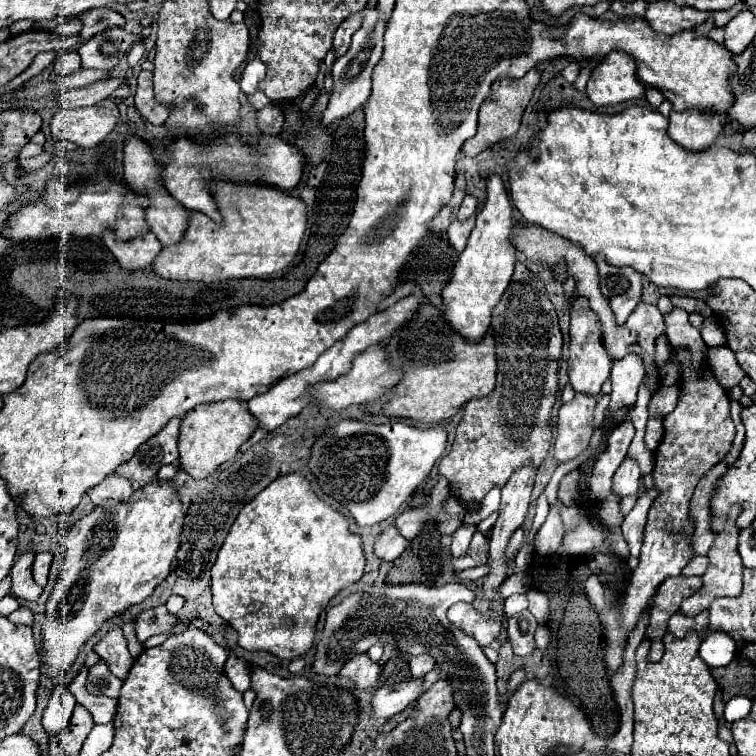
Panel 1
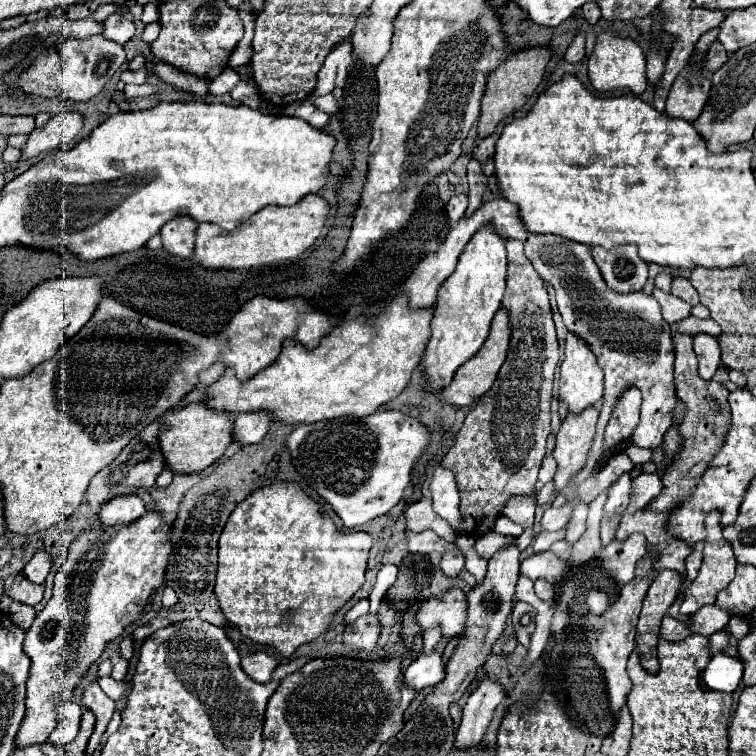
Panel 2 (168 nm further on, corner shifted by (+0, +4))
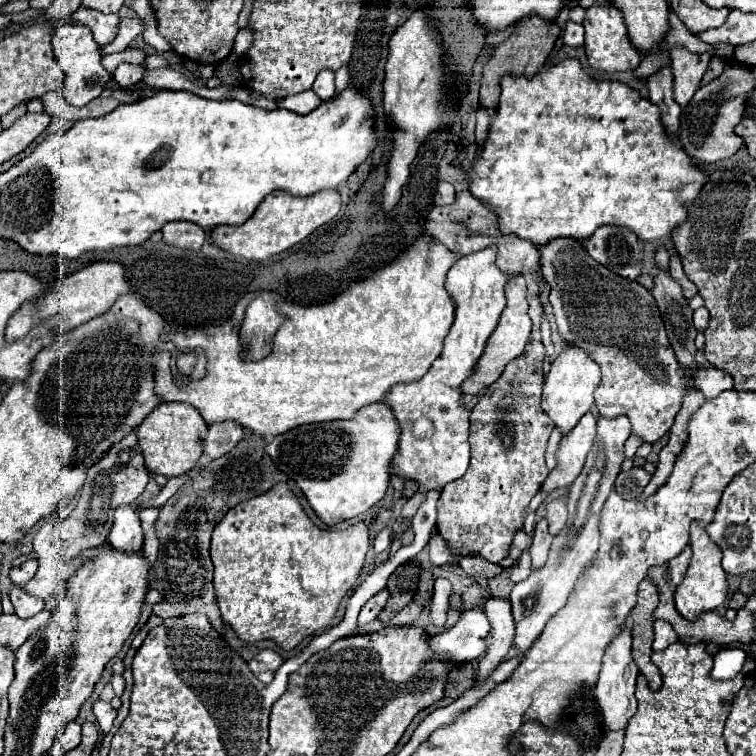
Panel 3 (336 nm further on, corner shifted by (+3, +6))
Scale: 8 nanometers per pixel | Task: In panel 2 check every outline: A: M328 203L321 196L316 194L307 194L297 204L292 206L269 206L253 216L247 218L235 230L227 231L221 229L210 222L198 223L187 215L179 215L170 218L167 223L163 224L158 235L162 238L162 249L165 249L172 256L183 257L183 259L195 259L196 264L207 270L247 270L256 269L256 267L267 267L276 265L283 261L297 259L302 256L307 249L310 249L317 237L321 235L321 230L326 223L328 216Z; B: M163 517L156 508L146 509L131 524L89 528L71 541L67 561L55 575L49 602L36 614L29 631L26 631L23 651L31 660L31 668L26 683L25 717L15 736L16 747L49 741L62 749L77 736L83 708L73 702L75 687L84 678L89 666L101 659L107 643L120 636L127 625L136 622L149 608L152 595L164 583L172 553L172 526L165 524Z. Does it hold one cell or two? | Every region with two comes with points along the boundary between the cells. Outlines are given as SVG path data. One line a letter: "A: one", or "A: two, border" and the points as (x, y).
A: two, border (198, 223), (194, 233), (191, 257)
B: two, border (72, 699), (69, 698), (62, 701), (57, 706), (57, 721), (48, 733), (48, 740)

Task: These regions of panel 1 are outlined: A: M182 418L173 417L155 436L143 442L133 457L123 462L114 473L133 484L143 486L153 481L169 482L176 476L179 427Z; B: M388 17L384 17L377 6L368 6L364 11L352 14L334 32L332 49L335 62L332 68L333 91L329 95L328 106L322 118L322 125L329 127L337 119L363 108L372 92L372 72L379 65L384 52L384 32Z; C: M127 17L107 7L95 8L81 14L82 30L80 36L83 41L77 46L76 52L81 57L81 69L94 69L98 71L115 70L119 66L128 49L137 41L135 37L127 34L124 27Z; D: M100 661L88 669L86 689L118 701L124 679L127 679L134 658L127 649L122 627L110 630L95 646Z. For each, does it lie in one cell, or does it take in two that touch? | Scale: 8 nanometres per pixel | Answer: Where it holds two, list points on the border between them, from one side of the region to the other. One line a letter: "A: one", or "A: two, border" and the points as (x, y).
A: two, border (176, 463), (164, 464), (156, 473), (156, 480)
B: two, border (362, 12), (360, 25), (352, 34), (348, 48), (340, 57), (335, 59)
C: two, border (123, 28), (109, 28), (83, 41)
D: two, border (102, 659), (108, 669), (123, 680)

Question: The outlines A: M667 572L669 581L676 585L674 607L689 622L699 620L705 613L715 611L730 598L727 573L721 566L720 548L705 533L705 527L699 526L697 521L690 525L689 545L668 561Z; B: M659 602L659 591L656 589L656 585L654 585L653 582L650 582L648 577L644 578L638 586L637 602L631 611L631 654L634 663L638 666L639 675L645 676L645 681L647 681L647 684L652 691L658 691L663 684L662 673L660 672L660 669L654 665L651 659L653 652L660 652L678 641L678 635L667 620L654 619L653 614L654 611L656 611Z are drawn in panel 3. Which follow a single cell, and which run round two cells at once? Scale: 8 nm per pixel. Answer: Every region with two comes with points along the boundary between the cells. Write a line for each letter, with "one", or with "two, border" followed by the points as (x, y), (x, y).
A: two, border (689, 544), (691, 555), (683, 577), (676, 585)
B: two, border (655, 619), (652, 623), (651, 649), (653, 651)

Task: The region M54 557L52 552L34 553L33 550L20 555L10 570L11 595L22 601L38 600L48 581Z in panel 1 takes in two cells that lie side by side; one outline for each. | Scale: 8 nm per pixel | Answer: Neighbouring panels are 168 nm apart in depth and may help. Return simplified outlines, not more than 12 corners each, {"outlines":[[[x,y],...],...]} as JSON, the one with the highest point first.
{"outlines":[[[34,551],[16,558],[10,593],[24,602],[38,600],[44,587],[33,579]],[[52,552],[35,553],[33,579],[44,587],[54,557]]]}

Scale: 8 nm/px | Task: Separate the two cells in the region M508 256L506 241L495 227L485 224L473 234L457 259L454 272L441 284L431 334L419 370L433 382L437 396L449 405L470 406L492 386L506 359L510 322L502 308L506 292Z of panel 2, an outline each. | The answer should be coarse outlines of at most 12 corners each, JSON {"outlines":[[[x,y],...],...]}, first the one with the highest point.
{"outlines":[[[479,227],[441,284],[419,365],[433,390],[489,337],[505,239]],[[500,308],[479,352],[437,396],[470,406],[491,388],[507,356],[509,315]]]}

